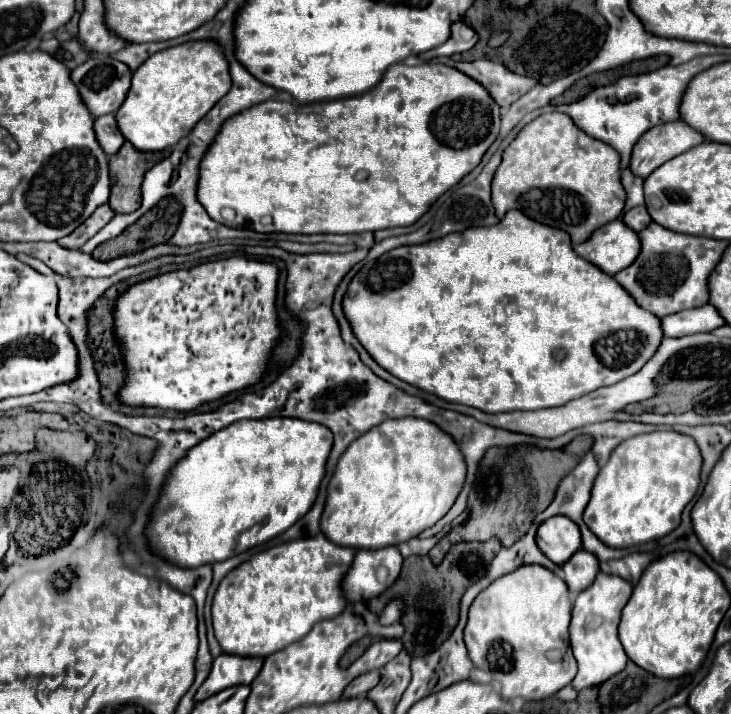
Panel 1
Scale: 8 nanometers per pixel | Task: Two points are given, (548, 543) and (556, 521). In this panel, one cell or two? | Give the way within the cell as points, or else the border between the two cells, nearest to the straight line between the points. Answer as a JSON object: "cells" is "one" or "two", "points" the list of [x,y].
{"cells":"one","points":[[551,531]]}

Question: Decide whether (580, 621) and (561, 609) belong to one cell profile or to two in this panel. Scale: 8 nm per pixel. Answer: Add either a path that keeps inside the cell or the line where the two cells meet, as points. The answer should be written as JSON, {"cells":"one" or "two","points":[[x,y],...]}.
{"cells":"two","points":[[570,685],[570,683],[575,679],[578,670],[575,657],[573,656],[573,651],[570,643],[570,636],[568,633],[572,616],[572,600]]}

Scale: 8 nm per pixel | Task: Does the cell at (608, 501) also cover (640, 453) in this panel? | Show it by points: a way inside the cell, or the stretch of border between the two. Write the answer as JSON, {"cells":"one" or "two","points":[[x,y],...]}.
{"cells":"one","points":[[630,496]]}

